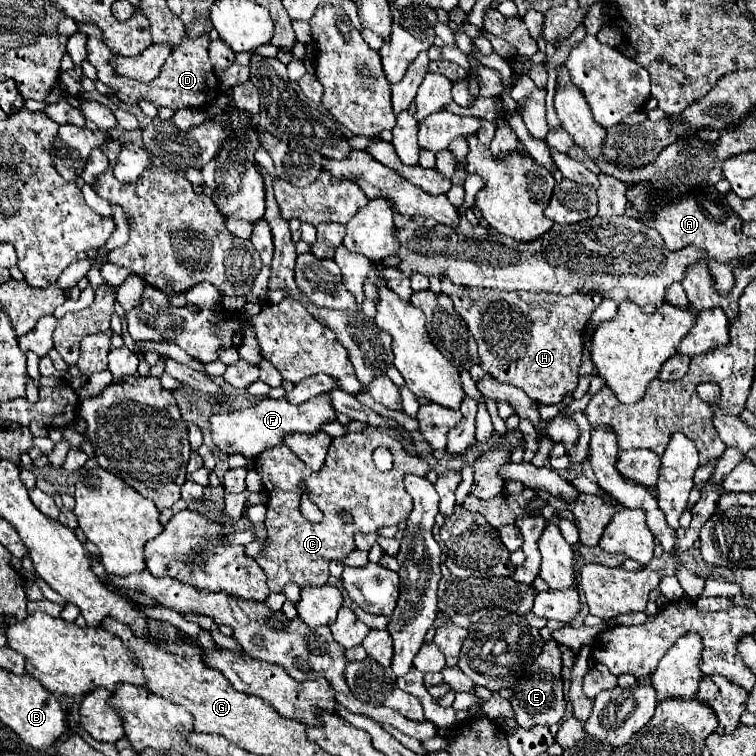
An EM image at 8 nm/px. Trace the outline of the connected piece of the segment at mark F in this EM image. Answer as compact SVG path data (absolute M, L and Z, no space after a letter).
M322 393L318 397L312 397L310 401L302 403L302 405L292 405L286 399L270 399L264 397L258 405L248 407L248 409L240 409L234 413L218 413L210 417L212 423L212 439L218 445L220 451L224 453L242 453L250 459L258 457L258 453L262 453L262 449L266 447L274 447L284 443L284 439L288 435L294 433L318 433L322 431L322 425L336 421L336 409L332 405L330 393Z

